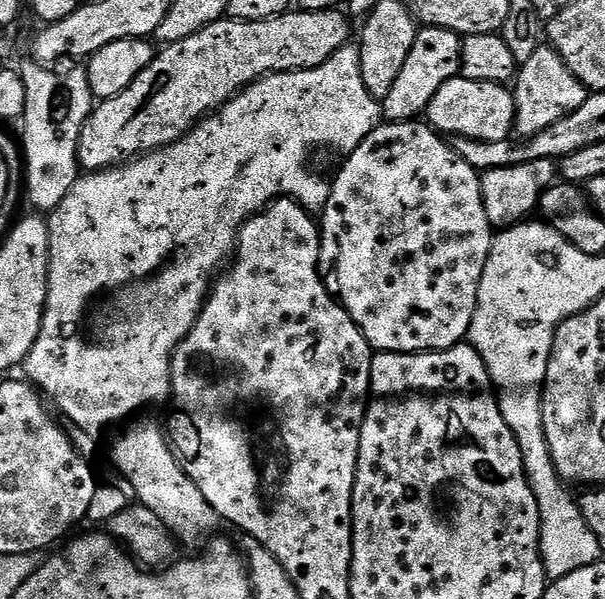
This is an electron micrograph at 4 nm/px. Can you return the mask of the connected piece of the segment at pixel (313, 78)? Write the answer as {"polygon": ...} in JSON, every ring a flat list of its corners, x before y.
{"polygon":[[350,44,339,48,335,56,331,56,323,64,310,70,288,70,285,74,269,74,253,82,241,93,236,94,230,102,220,110,214,110,208,118,202,118,188,134,170,146,161,150,148,151,120,166,111,166,107,170,85,172,77,179,77,183,67,192,67,196,57,205,57,209,48,215,49,223,49,287,45,301,45,315,41,325,41,334,35,340,31,352,23,363,24,377,34,387,40,388,46,395,57,401,57,406,70,418,72,425,85,430,91,437,100,440,109,449,108,461,117,467,119,473,127,480,131,480,131,488,135,488,135,499,140,505,146,506,151,512,159,516,159,520,175,536,178,543,197,542,201,534,209,530,209,526,218,525,219,519,215,508,203,500,199,488,187,475,181,471,177,457,163,433,163,426,153,419,153,409,160,402,168,403,169,393,169,360,173,356,173,349,178,342,189,333,194,320,199,317,209,297,209,291,215,281,213,269,224,263,234,253,237,236,245,221,253,218,264,210,276,198,291,198,298,202,304,210,320,212,325,209,329,199,328,181,324,182,317,174,309,171,309,153,316,146,326,146,329,150,338,150,341,156,348,156,363,139,376,130,383,118,383,106,378,99,363,88,363,72,359,68,359,49]]}

